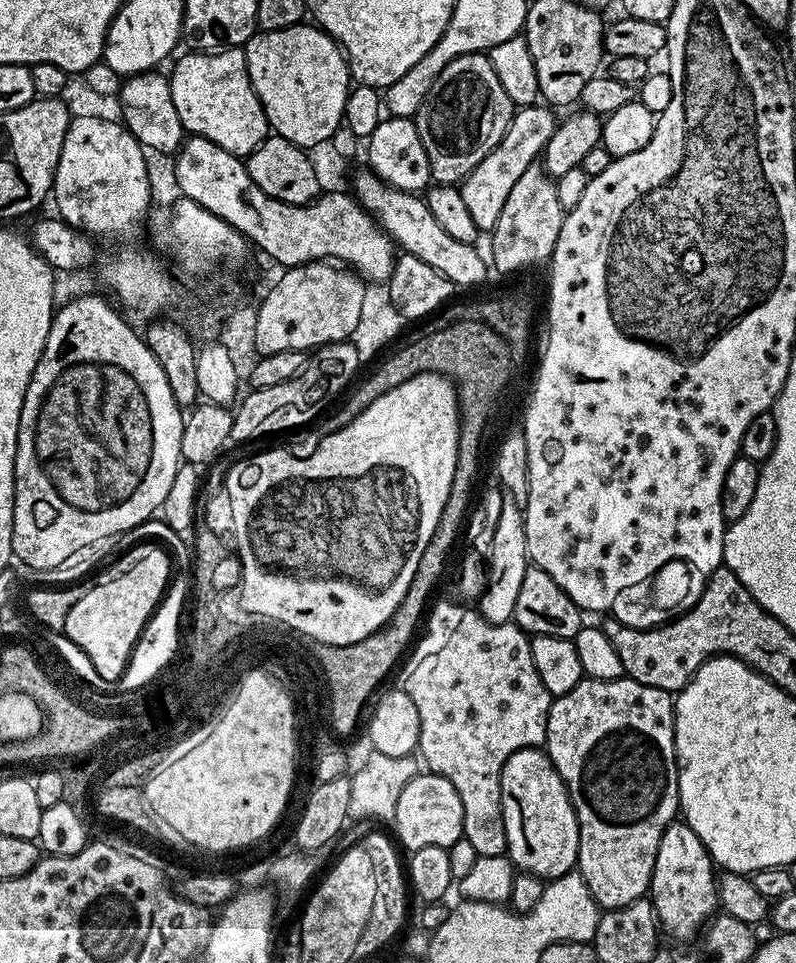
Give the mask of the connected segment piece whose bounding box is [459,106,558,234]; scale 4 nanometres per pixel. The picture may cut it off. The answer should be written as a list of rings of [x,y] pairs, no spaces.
[[[533,106],[519,109],[513,115],[506,134],[500,139],[500,144],[474,170],[465,176],[459,185],[462,199],[470,209],[470,215],[474,217],[474,226],[478,226],[481,233],[491,233],[498,222],[498,214],[502,214],[502,206],[506,206],[506,198],[510,198],[510,190],[514,190],[514,182],[526,174],[530,165],[541,159],[548,139],[554,134],[558,123],[557,117],[552,117],[553,109],[548,106]]]

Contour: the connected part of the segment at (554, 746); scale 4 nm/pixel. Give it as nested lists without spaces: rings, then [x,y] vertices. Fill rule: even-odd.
[[[627,678],[580,680],[574,690],[552,701],[546,751],[567,786],[576,811],[580,827],[576,868],[597,905],[607,910],[645,899],[652,887],[652,871],[662,834],[680,812],[673,693]]]

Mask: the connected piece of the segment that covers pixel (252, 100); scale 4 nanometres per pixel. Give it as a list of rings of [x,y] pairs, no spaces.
[[[243,47],[223,50],[192,50],[170,71],[174,107],[185,129],[197,136],[218,142],[222,150],[241,158],[248,157],[269,135],[264,107],[256,97],[248,77]]]

